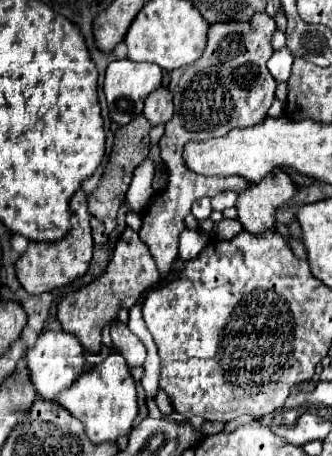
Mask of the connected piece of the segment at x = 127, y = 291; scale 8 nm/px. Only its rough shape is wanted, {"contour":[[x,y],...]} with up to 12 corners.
{"contour":[[125,228],[107,270],[57,304],[61,328],[93,354],[103,326],[159,280]]}

